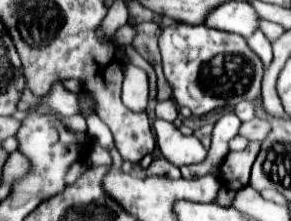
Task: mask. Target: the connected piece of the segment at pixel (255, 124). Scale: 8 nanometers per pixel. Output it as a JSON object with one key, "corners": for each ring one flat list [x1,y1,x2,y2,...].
{"corners":[[252,119,252,121,246,121,240,125,240,131,238,135,246,137,248,141,262,141,270,131,270,125,266,121,260,121,260,119]]}

